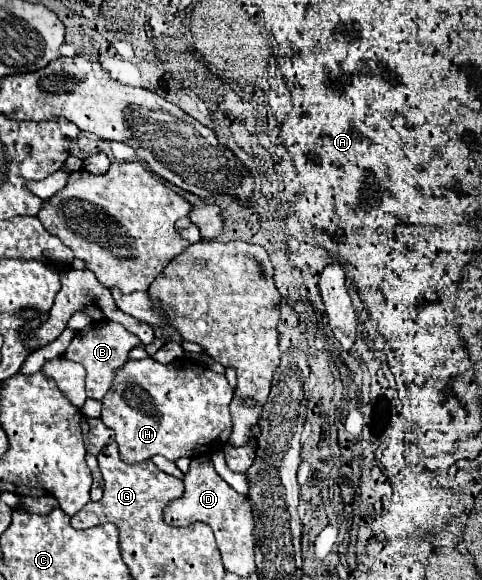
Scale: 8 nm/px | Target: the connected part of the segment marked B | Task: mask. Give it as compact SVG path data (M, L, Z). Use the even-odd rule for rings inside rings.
M102 319L102 321L94 321L86 329L78 331L74 335L72 343L68 345L68 349L64 351L64 357L80 363L86 369L86 395L92 399L102 399L112 385L116 369L120 369L126 363L130 349L136 347L138 343L140 343L140 339L136 335L132 335L130 331L126 331L122 325Z

